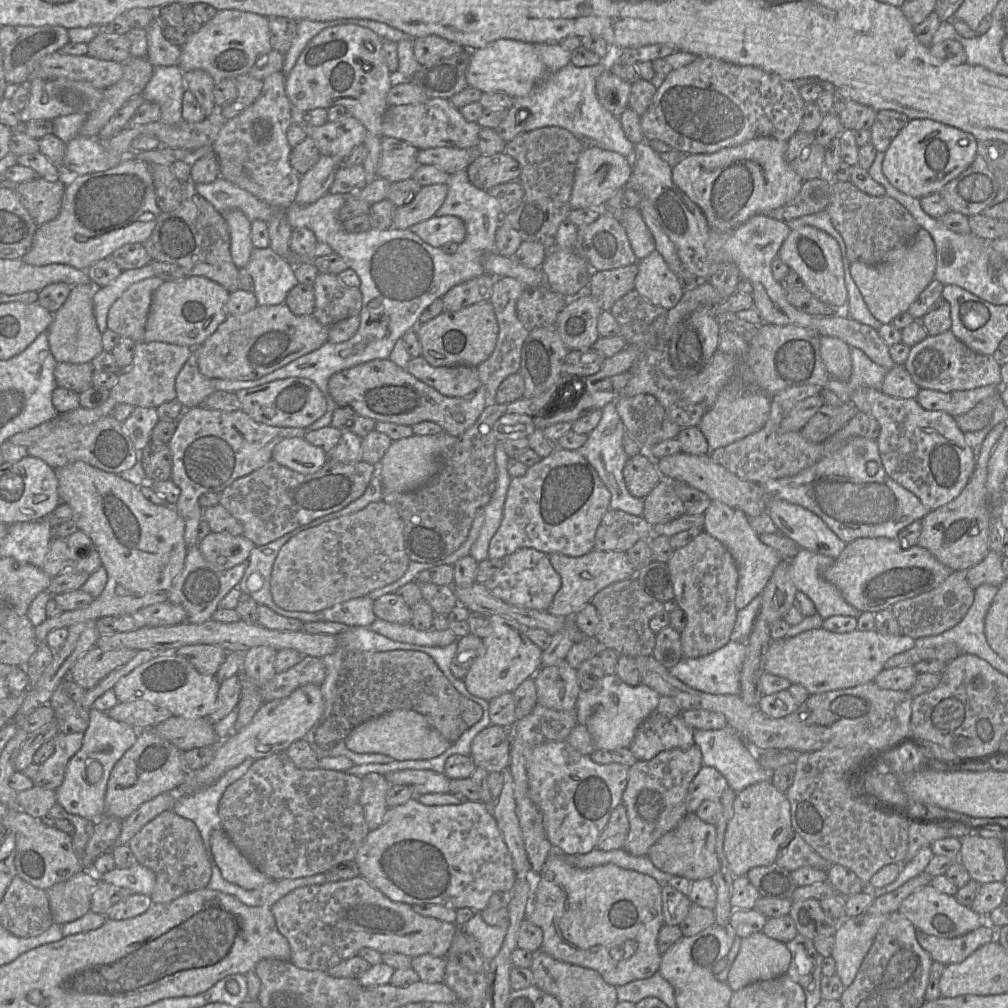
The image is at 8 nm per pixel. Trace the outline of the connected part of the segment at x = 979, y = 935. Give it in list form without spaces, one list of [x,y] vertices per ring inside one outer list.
[[[984,917],[984,924],[965,935],[955,938],[943,938],[929,935],[916,929],[916,939],[933,961],[943,965],[960,963],[966,960],[981,946],[996,939],[996,928]]]

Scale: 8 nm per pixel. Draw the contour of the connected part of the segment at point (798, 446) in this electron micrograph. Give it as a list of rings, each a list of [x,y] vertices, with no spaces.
[[[815,385],[795,386],[786,388],[770,396],[770,415],[764,427],[741,440],[709,453],[710,458],[742,480],[764,484],[769,480],[792,477],[813,466],[821,458],[835,452],[847,441],[855,437],[876,440],[880,433],[877,420],[866,413],[857,412],[855,416],[840,430],[822,443],[813,443],[805,439],[799,432],[783,433],[780,430],[782,420],[800,401],[820,393]]]

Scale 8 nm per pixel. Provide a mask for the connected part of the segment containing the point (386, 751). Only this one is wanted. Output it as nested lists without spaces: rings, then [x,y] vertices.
[[[406,709],[394,710],[358,725],[344,739],[344,743],[355,753],[379,753],[397,761],[432,759],[452,745],[429,724],[425,716]]]

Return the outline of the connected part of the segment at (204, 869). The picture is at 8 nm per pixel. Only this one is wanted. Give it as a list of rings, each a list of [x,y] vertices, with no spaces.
[[[172,810],[164,811],[148,822],[129,840],[128,846],[138,863],[151,869],[156,875],[155,887],[150,894],[154,904],[169,903],[186,893],[207,887],[210,881],[212,875],[211,863],[197,826],[191,820],[182,818]]]

